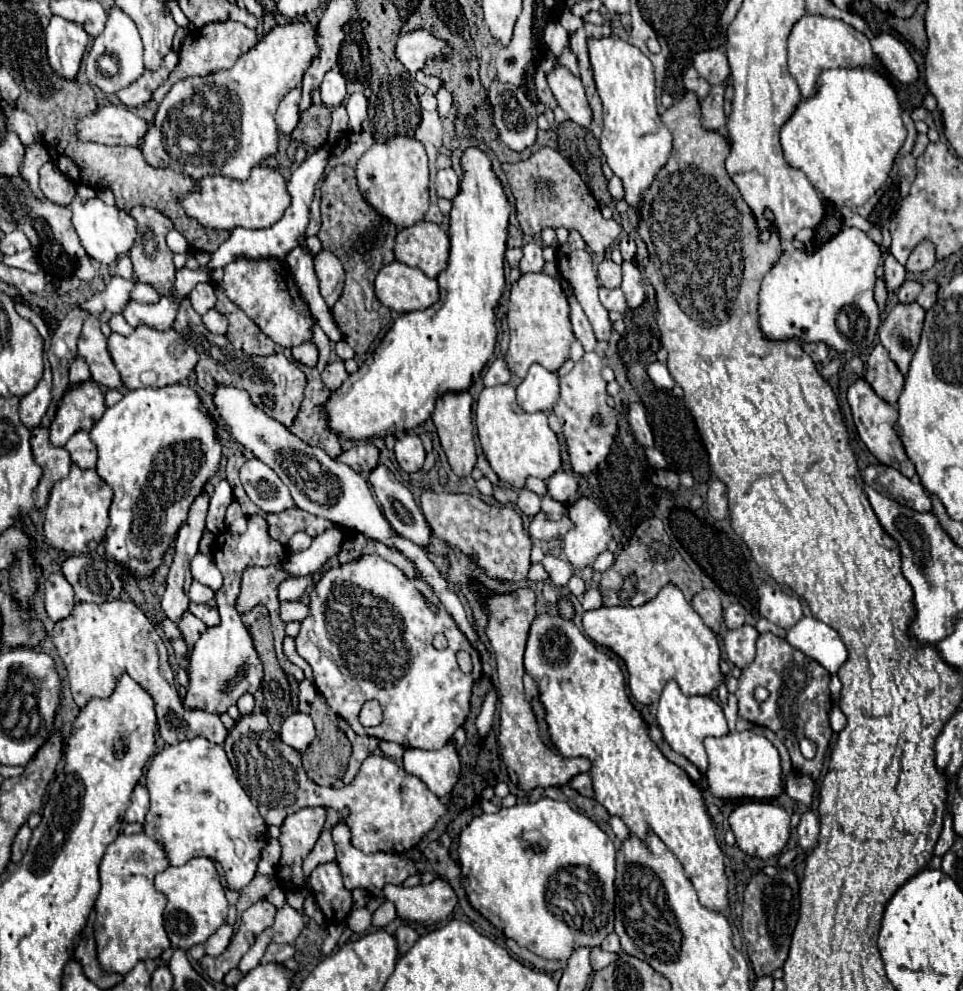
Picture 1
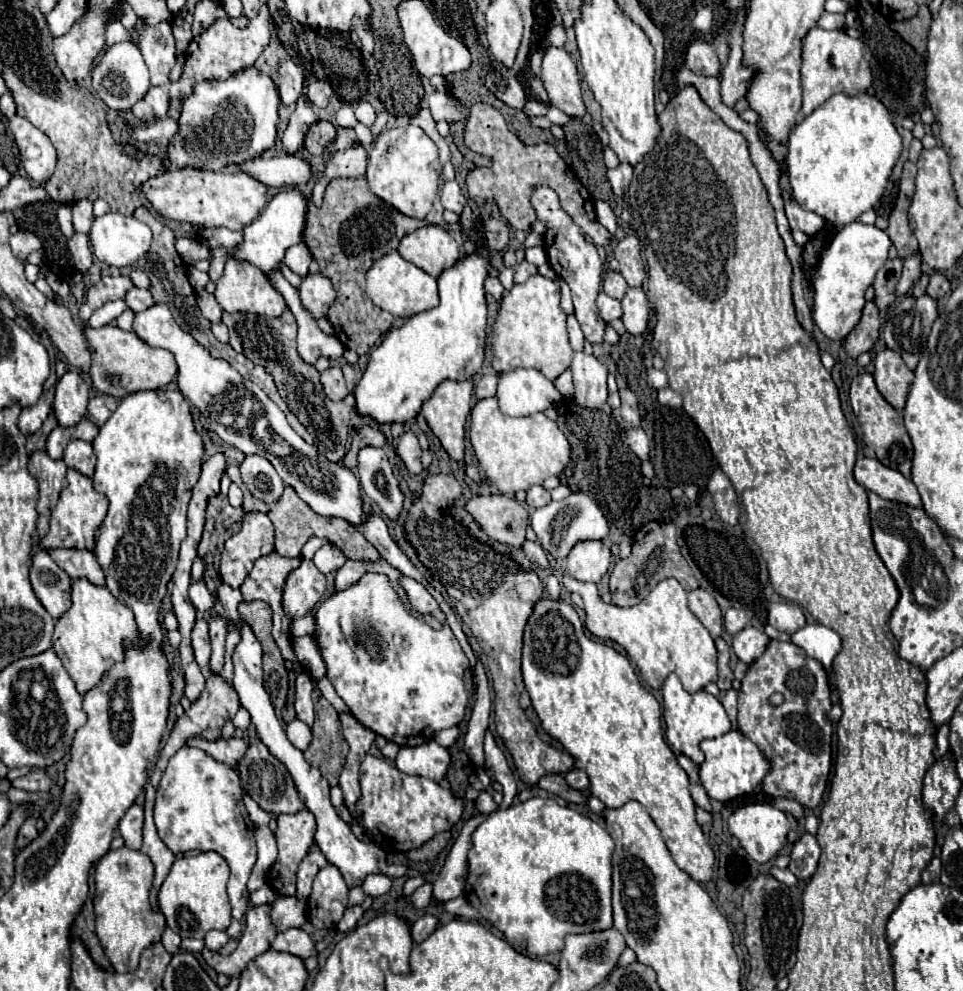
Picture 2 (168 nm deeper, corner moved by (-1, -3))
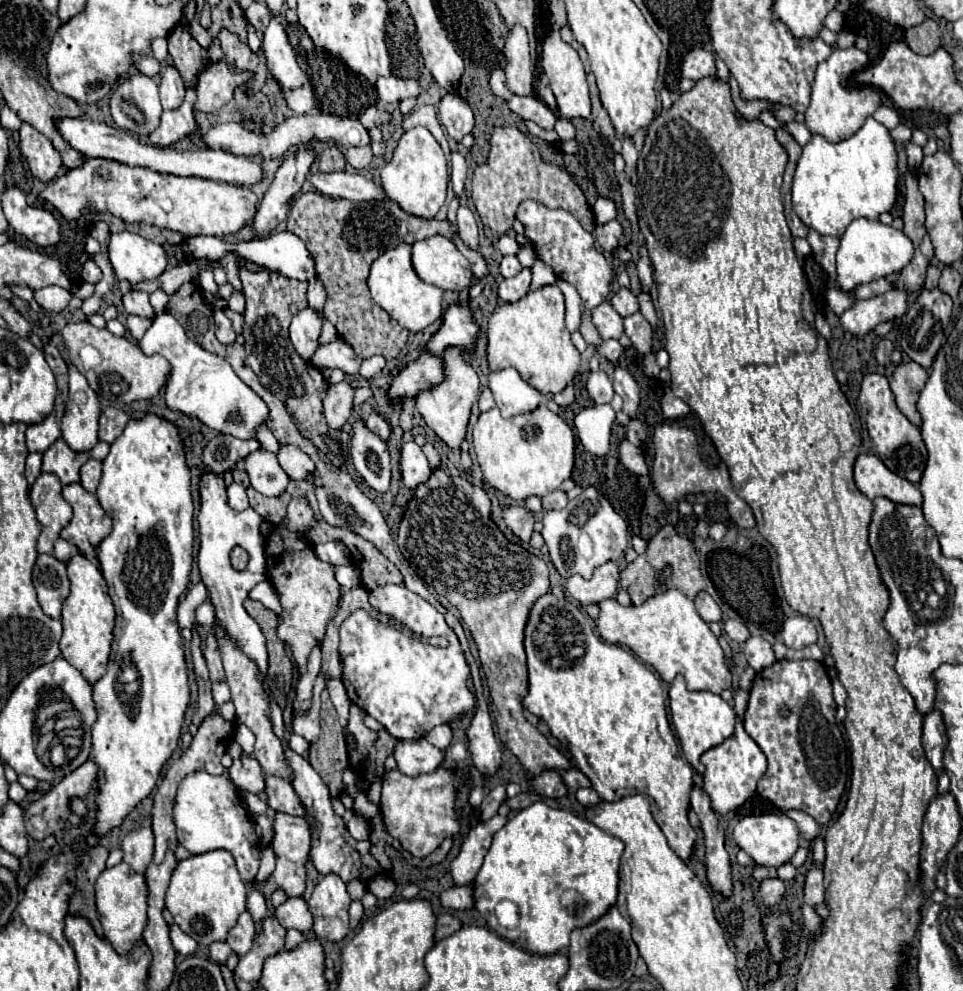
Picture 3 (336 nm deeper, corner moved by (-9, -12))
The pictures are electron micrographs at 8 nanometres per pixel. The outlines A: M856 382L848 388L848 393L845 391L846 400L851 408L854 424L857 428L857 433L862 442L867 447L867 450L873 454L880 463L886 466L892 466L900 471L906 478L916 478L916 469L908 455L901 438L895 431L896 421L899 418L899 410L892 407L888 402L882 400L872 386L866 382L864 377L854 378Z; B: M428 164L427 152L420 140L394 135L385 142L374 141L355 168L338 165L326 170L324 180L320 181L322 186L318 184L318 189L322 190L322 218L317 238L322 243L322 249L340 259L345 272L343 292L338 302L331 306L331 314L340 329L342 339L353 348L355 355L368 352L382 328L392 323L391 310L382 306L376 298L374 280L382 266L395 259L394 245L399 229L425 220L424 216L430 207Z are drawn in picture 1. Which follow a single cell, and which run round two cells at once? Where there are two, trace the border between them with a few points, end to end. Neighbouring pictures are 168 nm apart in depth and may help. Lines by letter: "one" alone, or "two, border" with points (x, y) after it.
A: one
B: two, border (355, 168), (357, 186), (364, 198), (380, 214), (387, 217), (399, 228)

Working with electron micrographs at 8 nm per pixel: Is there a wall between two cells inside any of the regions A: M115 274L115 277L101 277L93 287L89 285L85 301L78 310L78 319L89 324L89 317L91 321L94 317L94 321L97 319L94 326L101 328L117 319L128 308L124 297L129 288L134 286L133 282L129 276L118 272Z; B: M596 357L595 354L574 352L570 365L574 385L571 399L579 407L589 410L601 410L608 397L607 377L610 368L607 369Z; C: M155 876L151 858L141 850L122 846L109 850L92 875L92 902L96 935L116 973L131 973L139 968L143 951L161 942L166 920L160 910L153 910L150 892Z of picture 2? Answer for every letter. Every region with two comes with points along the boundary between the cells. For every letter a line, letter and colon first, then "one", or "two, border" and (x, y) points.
A: two, border (123, 298), (120, 297), (105, 302), (94, 314), (94, 317)
B: one
C: one

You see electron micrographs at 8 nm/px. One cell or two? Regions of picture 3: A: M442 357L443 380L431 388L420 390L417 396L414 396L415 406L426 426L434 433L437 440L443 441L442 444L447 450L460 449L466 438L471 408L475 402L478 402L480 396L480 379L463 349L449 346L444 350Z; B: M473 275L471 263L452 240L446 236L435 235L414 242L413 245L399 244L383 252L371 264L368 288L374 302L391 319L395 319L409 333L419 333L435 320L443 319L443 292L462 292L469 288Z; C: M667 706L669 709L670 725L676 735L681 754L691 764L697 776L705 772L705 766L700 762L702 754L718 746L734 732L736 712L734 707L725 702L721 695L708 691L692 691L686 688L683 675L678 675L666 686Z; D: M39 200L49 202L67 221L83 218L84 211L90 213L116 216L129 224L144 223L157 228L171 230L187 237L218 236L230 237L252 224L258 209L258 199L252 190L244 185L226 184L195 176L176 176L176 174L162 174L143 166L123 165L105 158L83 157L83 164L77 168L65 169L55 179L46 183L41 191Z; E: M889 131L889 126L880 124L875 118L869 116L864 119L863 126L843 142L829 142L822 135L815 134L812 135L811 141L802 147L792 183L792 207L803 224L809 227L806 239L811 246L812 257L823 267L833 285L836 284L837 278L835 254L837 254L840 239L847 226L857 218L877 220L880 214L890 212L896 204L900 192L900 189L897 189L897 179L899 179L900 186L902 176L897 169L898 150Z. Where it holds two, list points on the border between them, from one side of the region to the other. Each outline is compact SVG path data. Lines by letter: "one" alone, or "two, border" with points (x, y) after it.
A: one
B: two, border (412, 245), (411, 264), (414, 271), (423, 280), (436, 285), (443, 291)
C: one
D: one
E: two, border (809, 229), (812, 228), (825, 235), (835, 235), (840, 238)

